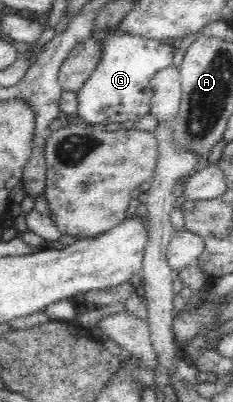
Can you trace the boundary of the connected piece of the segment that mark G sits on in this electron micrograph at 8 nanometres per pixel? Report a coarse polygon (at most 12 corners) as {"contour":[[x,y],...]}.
{"contour":[[118,27],[78,90],[86,125],[151,112],[150,79],[175,48]]}

